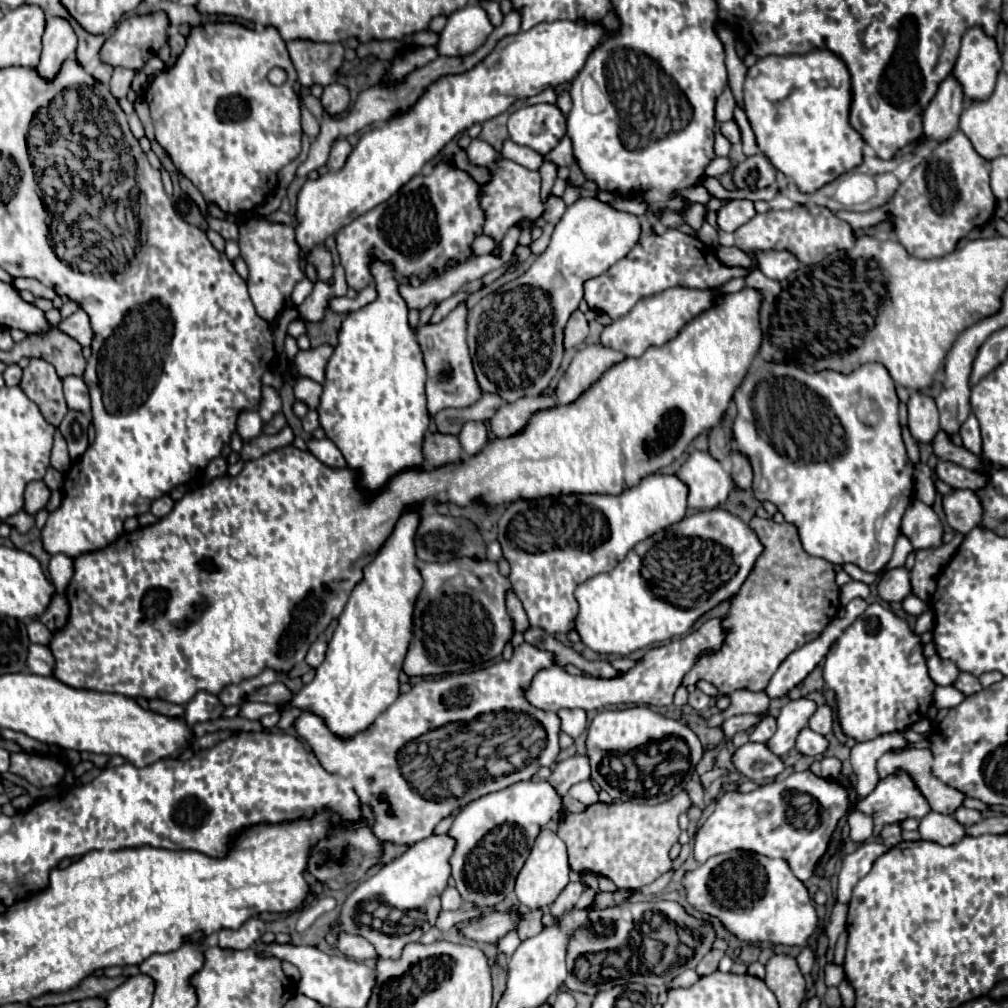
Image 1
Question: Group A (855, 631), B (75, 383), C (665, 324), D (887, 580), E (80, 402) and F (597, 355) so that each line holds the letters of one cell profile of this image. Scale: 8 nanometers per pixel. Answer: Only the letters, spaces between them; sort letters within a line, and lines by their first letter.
A
B E
C
D
F

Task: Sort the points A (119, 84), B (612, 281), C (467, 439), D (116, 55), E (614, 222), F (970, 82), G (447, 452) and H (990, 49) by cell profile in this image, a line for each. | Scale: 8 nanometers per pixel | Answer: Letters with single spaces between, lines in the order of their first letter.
A
B
C
D
E
F H
G

